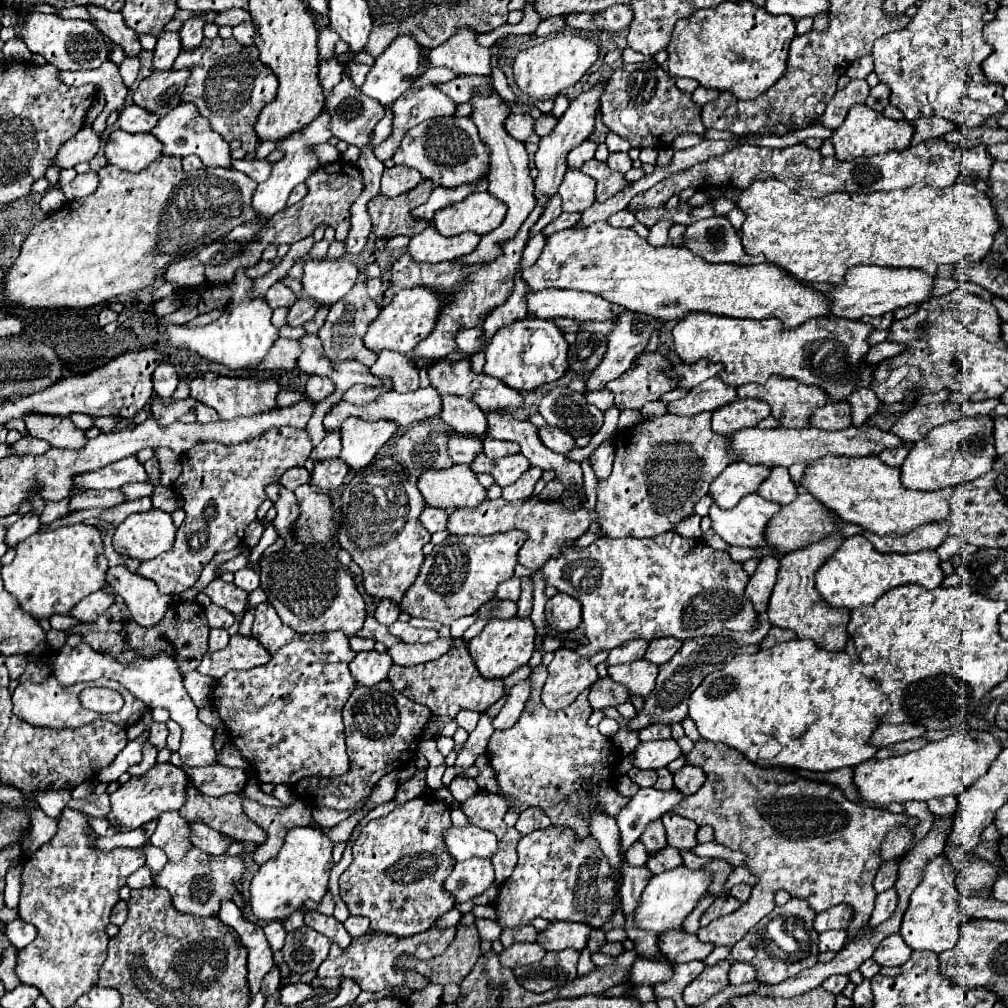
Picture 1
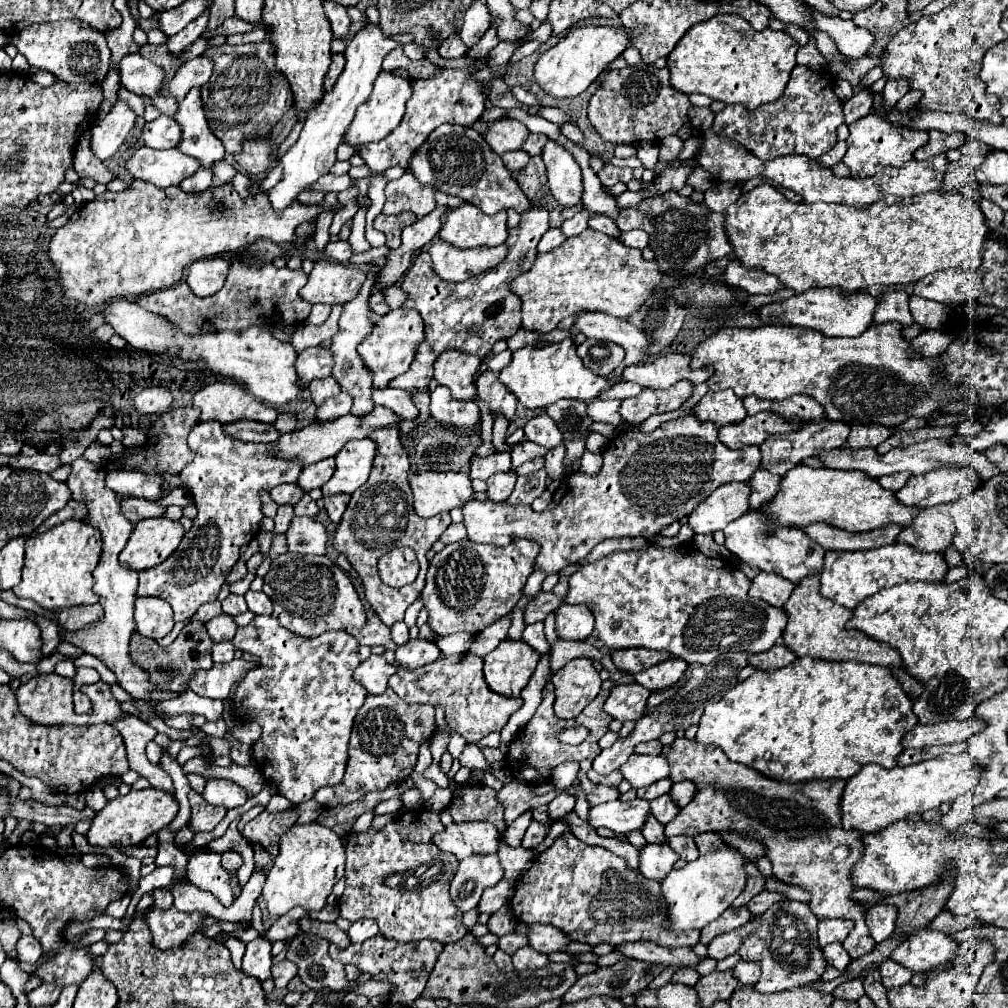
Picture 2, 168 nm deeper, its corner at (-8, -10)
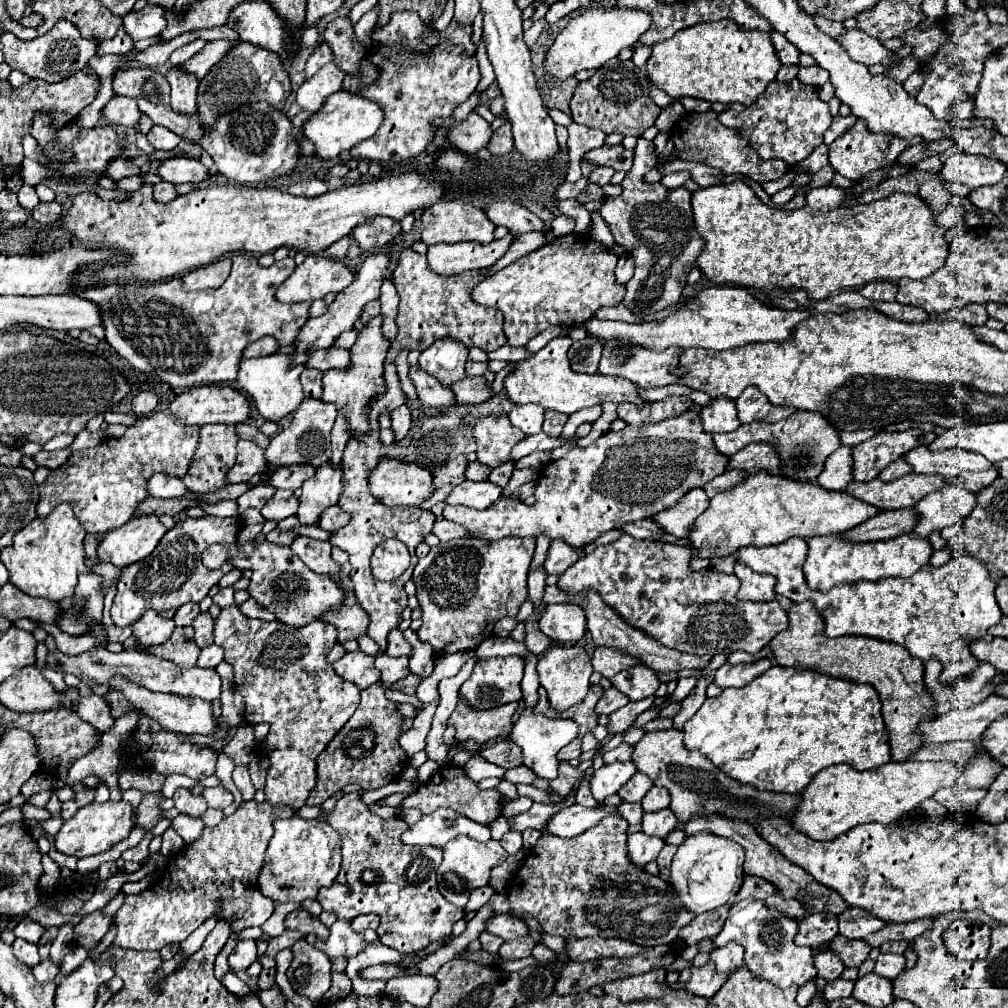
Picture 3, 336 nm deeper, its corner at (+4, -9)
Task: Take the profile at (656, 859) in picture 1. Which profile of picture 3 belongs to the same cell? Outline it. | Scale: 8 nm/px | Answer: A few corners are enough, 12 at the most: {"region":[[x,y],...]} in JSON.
{"region":[[628,836],[628,856],[640,868],[656,860],[662,838]]}

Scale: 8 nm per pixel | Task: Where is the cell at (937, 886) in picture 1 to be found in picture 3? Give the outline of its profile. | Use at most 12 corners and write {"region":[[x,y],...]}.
{"region":[[882,954],[874,974],[892,982],[904,970],[900,954]]}

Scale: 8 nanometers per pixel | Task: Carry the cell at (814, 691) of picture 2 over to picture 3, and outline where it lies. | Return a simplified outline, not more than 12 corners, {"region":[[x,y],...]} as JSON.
{"region":[[772,666],[684,746],[756,790],[890,760],[872,686]]}

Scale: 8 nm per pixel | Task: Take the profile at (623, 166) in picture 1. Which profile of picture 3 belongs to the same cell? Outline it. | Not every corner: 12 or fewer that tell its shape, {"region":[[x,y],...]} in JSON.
{"region":[[596,168],[588,182],[606,186],[614,170]]}

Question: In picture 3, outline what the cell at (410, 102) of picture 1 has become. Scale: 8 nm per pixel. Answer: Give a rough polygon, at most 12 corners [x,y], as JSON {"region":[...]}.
{"region":[[416,12],[374,26],[384,120],[356,160],[416,158],[476,90],[472,26]]}

